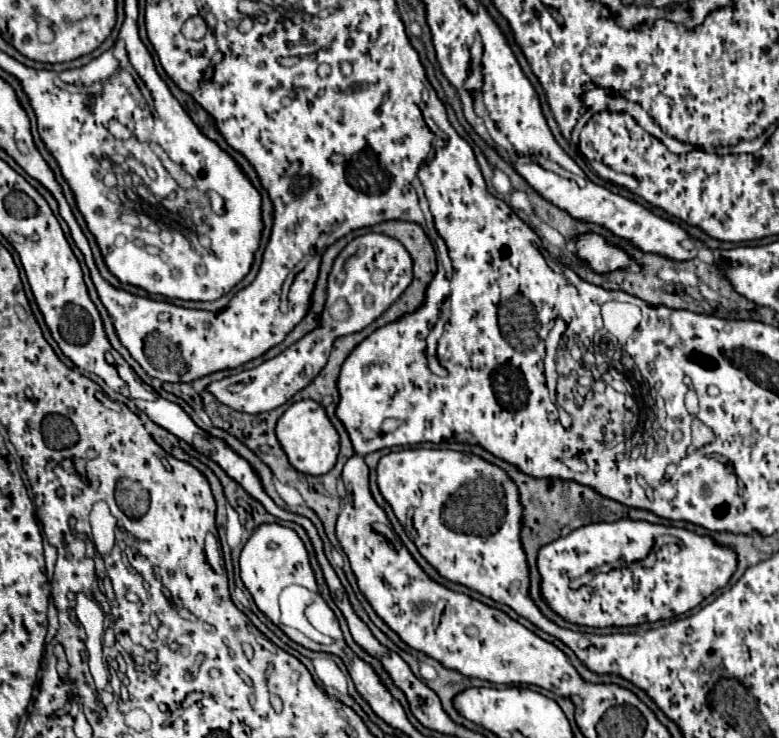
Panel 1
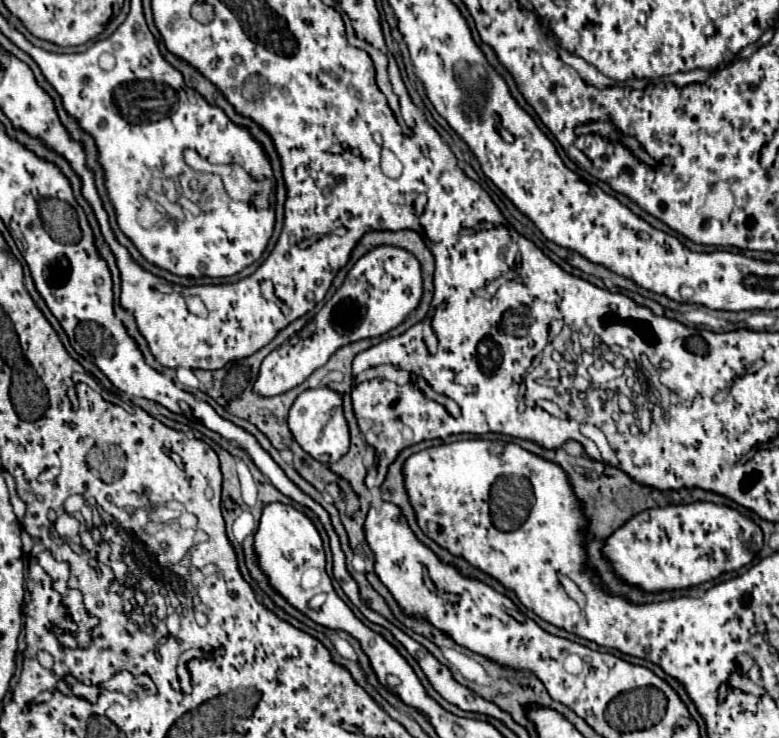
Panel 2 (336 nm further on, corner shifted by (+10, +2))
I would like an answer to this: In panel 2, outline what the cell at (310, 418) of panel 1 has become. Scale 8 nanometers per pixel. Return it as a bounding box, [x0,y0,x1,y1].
[288,387,350,465]

